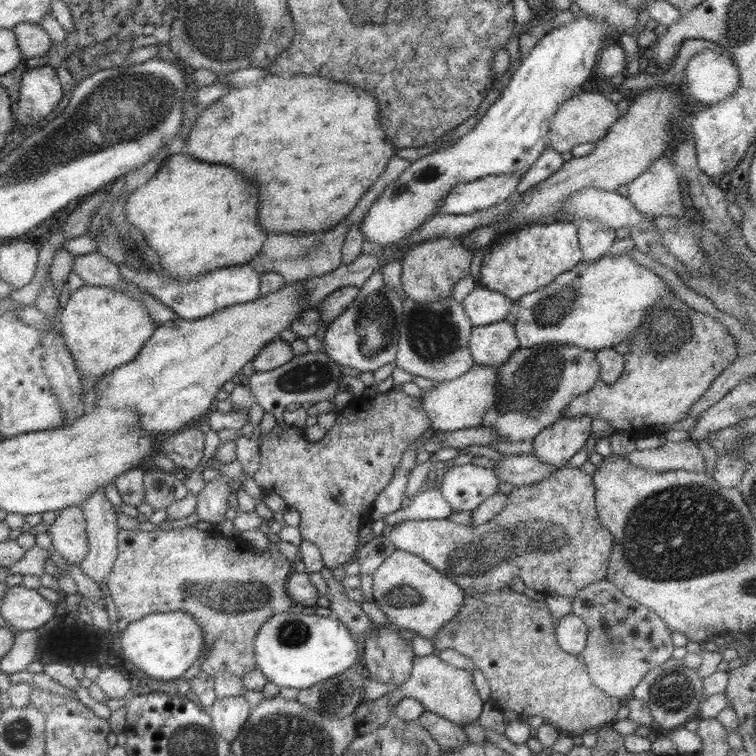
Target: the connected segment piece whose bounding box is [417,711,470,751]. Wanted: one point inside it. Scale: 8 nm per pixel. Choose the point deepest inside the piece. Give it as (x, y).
(449, 735)

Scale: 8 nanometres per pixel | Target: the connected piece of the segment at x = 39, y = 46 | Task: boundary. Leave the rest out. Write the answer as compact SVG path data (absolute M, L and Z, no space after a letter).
M23 22L12 30L16 33L24 60L47 54L52 40L40 23Z

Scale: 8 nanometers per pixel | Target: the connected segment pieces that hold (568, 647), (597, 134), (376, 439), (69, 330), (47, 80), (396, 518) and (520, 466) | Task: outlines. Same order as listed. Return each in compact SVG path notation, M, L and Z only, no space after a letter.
M571 613L557 620L556 636L564 652L581 655L587 647L588 627L584 619Z
M578 90L570 100L558 107L549 126L546 146L560 154L572 148L597 143L606 136L608 129L619 119L619 108L606 94Z
M388 390L377 394L376 398L364 406L362 418L360 418L360 400L356 398L356 420L350 422L349 403L343 410L337 412L334 426L327 430L322 440L310 442L304 436L303 428L294 425L286 425L282 429L278 424L270 435L264 435L260 445L260 468L252 477L267 495L280 494L288 507L294 506L298 510L301 521L299 523L301 536L304 540L318 546L323 556L324 566L336 568L346 565L356 554L363 540L358 535L358 530L364 526L371 516L373 502L380 492L388 486L394 478L403 452L413 445L430 426L428 414L424 412L420 399L413 398L400 392L400 390Z
M83 285L70 295L66 307L60 310L61 338L77 370L84 376L102 376L129 364L154 335L157 326L147 306L114 287Z
M43 65L28 69L17 77L16 87L19 92L14 96L15 102L18 104L18 113L16 113L16 120L22 126L38 126L48 118L58 113L58 102L62 100L62 85L58 79L57 72L49 65Z
M424 489L416 494L408 507L386 516L388 527L406 520L448 519L454 512L453 506L445 500L440 489Z
M534 454L507 456L502 461L495 462L494 474L498 476L501 484L512 483L519 487L544 481L550 477L556 466L548 466L546 462L540 462Z

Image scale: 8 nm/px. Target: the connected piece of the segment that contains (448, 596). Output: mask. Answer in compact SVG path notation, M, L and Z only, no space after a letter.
M395 549L373 573L372 598L394 624L434 641L435 634L461 613L465 592L417 554Z

